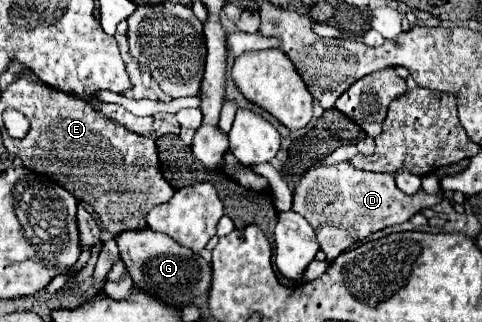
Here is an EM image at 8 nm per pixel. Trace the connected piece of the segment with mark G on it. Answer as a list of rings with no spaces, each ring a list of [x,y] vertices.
[[[151,228],[121,232],[117,238],[121,260],[125,262],[135,286],[153,292],[155,296],[167,300],[169,304],[187,306],[197,296],[209,290],[211,284],[211,266],[195,252],[171,240],[167,234],[153,232]]]

